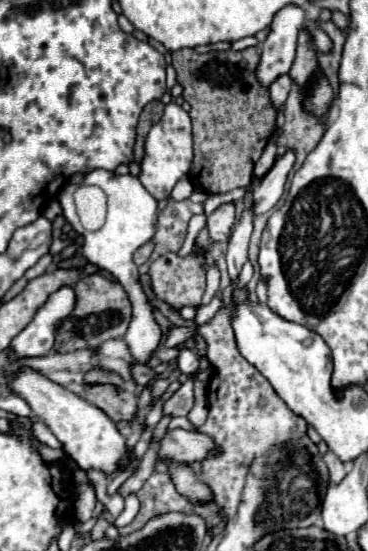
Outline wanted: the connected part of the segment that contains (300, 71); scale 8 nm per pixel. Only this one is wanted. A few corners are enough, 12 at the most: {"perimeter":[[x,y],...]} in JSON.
{"perimeter":[[299,33],[291,79],[307,87],[317,71],[317,57],[309,33]]}

